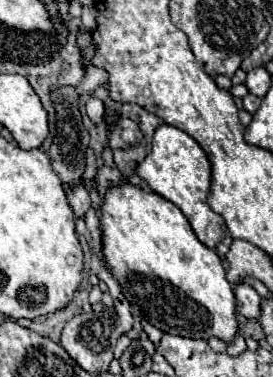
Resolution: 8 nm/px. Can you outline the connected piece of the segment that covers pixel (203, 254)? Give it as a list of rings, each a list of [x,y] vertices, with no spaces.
[[[122,184],[110,188],[106,200],[102,204],[102,256],[110,266],[112,274],[122,286],[128,302],[132,304],[132,314],[150,322],[152,326],[160,328],[166,334],[186,336],[186,338],[220,338],[224,342],[232,342],[238,334],[238,320],[236,320],[236,298],[230,282],[226,280],[226,270],[222,266],[220,256],[216,250],[204,246],[192,226],[188,224],[186,216],[180,212],[178,206],[164,200],[158,194],[150,194],[138,186]]]

